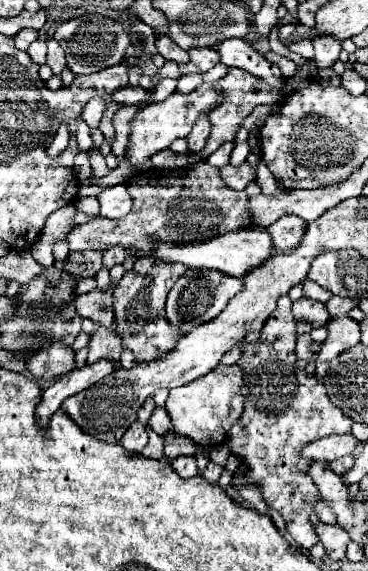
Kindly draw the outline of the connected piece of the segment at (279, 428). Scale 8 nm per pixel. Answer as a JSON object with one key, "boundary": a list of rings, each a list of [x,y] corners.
{"boundary":[[[284,295],[278,301],[276,313],[266,321],[260,341],[244,345],[242,357],[238,359],[238,367],[244,373],[244,387],[242,387],[244,413],[238,421],[242,431],[238,431],[238,435],[228,435],[228,447],[232,455],[236,455],[248,467],[244,483],[258,485],[262,489],[264,501],[284,517],[286,529],[290,537],[294,539],[294,543],[302,549],[310,549],[318,541],[316,531],[310,523],[310,513],[314,511],[314,503],[320,499],[320,491],[316,489],[316,483],[312,481],[312,477],[306,475],[308,467],[314,461],[300,457],[300,451],[304,445],[318,441],[322,437],[328,437],[334,433],[350,433],[352,419],[344,417],[344,413],[340,413],[340,409],[336,409],[330,403],[328,395],[324,393],[324,385],[314,375],[310,377],[306,369],[300,369],[298,365],[294,365],[298,361],[294,347],[296,347],[296,319],[292,315],[292,301],[288,295]]]}

